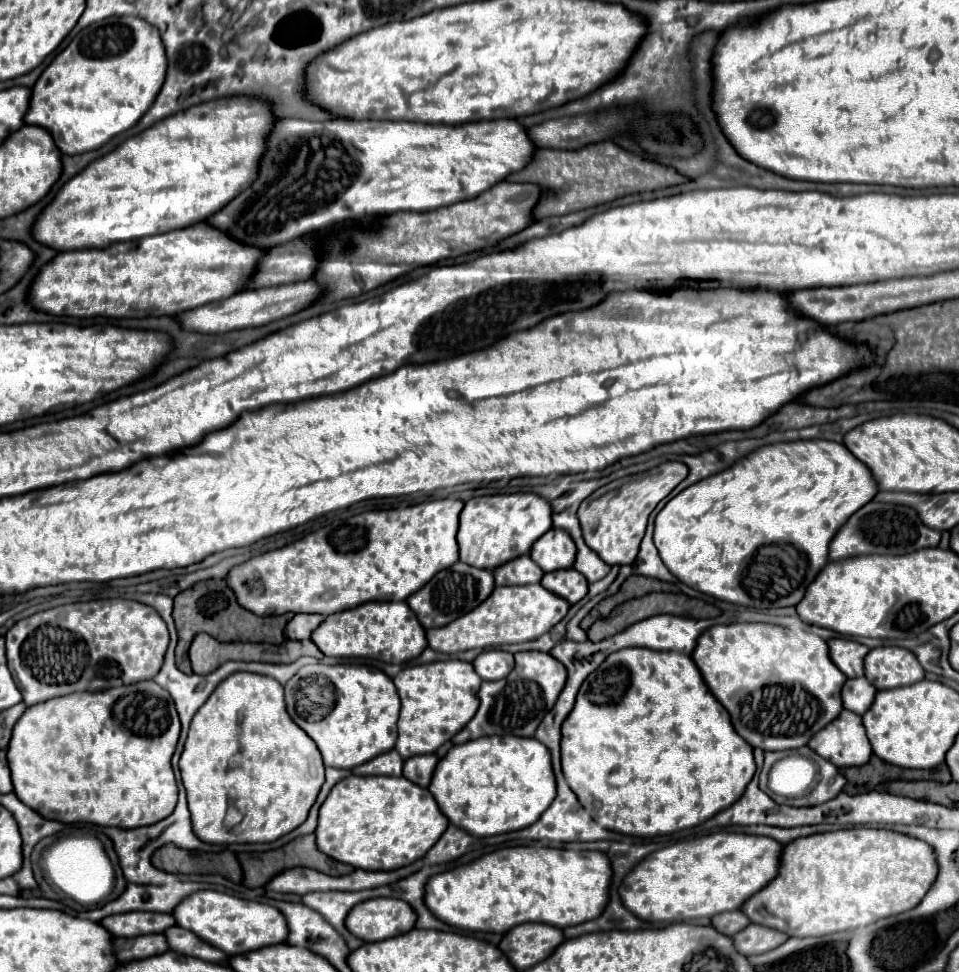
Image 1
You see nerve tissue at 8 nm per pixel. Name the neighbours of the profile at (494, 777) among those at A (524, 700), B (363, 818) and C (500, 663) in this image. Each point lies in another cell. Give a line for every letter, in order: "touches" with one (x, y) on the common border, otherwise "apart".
A: touches (494, 735)
B: touches (437, 804)
C: apart

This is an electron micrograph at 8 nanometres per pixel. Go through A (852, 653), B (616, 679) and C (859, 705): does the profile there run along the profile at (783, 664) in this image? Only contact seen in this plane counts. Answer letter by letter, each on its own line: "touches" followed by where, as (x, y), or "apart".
A: touches (834, 663)
B: touches (720, 703)
C: touches (840, 694)

